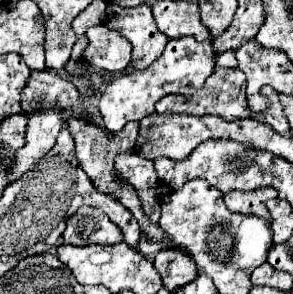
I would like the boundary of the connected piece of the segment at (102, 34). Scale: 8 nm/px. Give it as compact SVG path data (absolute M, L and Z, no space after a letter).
M100 23L98 27L90 27L86 37L88 47L82 53L82 59L90 63L92 69L120 73L130 65L132 47L122 35L118 35L118 31Z

